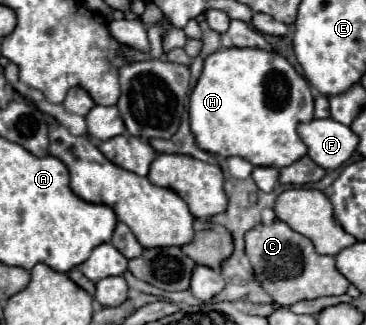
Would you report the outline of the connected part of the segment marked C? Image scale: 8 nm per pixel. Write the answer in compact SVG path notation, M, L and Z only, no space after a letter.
M278 219L272 225L258 225L246 233L246 255L254 267L256 281L282 307L322 295L344 295L350 285L348 279L336 271L334 257L316 253L310 239Z

